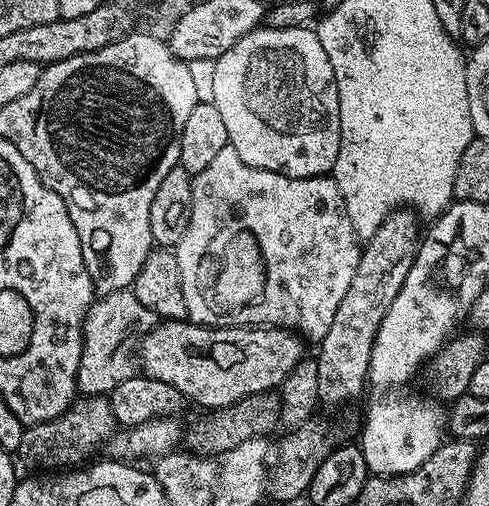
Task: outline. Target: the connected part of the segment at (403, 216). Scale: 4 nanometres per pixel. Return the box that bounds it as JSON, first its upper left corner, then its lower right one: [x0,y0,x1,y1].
[314,208,421,407]

